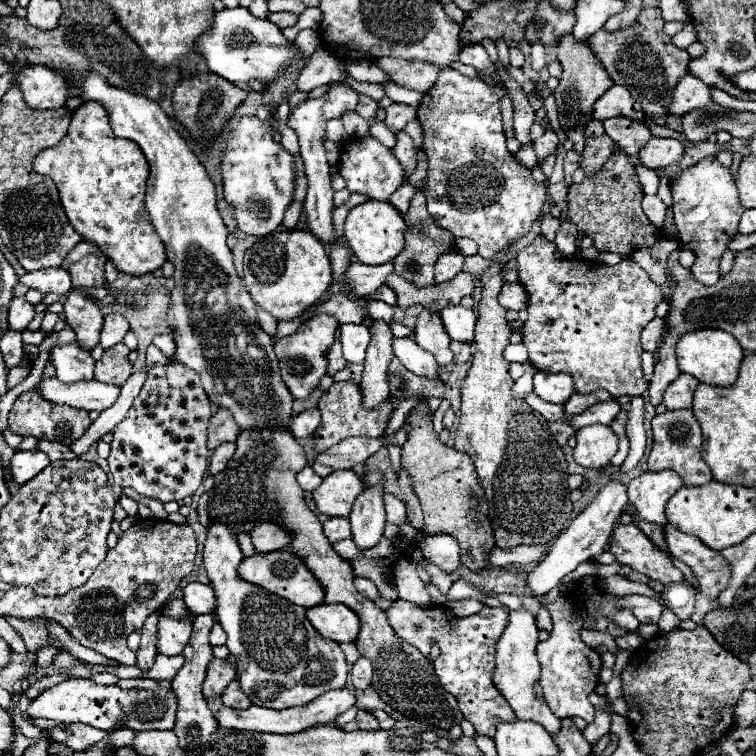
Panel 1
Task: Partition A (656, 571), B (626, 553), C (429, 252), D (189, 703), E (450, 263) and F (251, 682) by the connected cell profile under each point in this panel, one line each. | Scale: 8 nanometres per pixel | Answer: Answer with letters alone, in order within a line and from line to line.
A B
C
D
E
F

